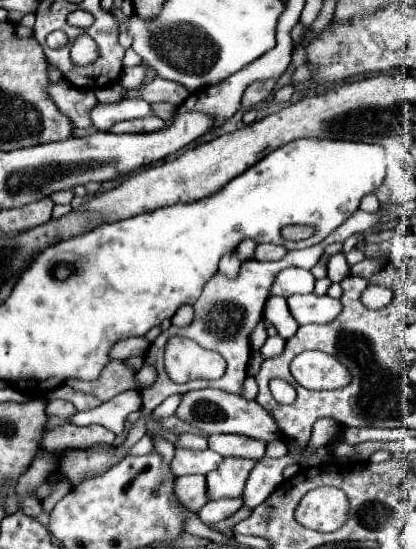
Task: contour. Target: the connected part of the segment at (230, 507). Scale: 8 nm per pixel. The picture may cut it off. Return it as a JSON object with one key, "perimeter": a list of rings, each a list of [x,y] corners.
{"perimeter":[[[225,498],[225,500],[207,502],[207,504],[201,508],[201,516],[203,516],[207,522],[219,522],[219,520],[225,520],[225,518],[229,518],[231,514],[235,514],[235,512],[241,508],[241,504],[243,504],[241,498],[237,498],[237,500]]]}

